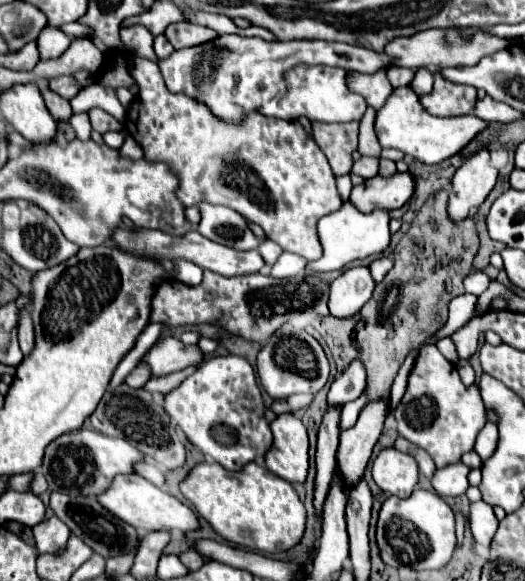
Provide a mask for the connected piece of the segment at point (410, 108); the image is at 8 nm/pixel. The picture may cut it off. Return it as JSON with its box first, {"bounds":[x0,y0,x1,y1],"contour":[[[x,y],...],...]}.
{"bounds":[376,88,486,164],"contour":[[[396,88],[390,98],[386,100],[386,106],[376,112],[376,138],[382,148],[396,148],[420,162],[426,164],[438,164],[454,154],[458,154],[480,130],[486,128],[486,122],[468,114],[458,118],[442,118],[426,114],[424,106],[420,104],[420,96],[410,88]]]}

